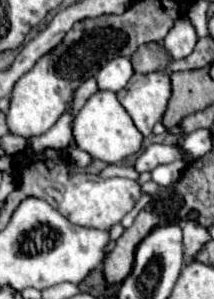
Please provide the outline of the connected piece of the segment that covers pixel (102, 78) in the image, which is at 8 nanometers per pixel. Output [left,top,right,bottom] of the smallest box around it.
[96,58,134,92]

